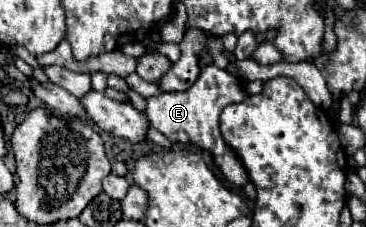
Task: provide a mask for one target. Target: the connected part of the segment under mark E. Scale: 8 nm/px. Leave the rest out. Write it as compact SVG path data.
M214 64L207 65L201 69L199 79L183 93L161 93L157 97L147 97L145 115L149 123L161 131L169 141L173 143L195 143L203 149L209 149L215 157L215 163L219 165L221 173L233 183L243 187L249 179L241 165L241 161L235 157L235 153L225 147L223 137L219 133L219 115L225 105L239 103L247 97L245 83L239 81L235 75L227 73L225 69L215 67Z

